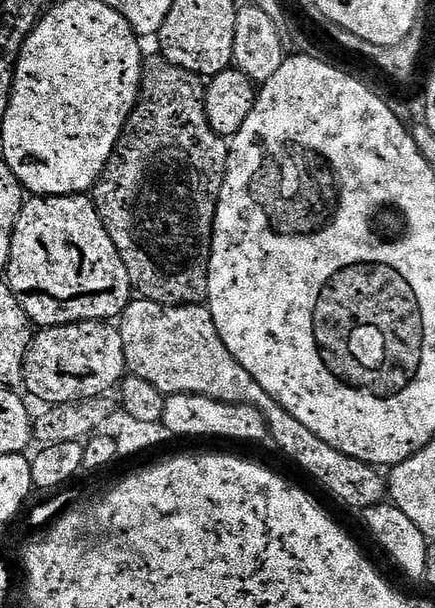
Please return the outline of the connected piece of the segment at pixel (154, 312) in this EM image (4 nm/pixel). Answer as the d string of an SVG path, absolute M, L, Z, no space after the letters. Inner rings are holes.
M146 299L132 300L117 321L121 343L125 351L127 369L134 376L152 384L164 395L188 393L198 397L212 397L227 405L251 405L259 409L267 420L269 437L291 461L296 461L321 488L344 501L351 509L362 511L380 504L385 497L385 477L378 468L367 465L361 459L353 459L337 447L329 447L325 439L317 439L305 423L297 423L289 411L282 409L229 355L229 347L221 343L213 315L206 304L158 305Z

